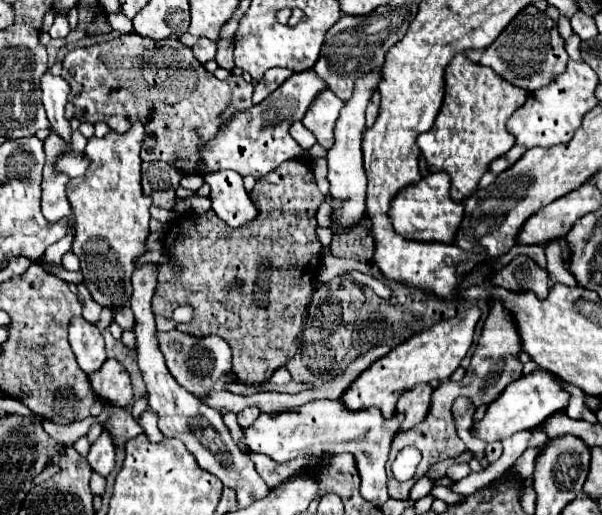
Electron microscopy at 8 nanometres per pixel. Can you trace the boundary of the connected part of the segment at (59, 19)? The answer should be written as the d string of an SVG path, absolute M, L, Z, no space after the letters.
M55 16L55 24L49 30L51 38L65 38L69 34L69 24L67 24L67 16Z

